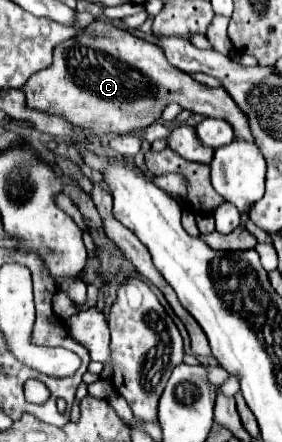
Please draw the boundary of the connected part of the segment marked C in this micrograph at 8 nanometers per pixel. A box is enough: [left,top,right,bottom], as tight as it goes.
[22,20,254,142]

